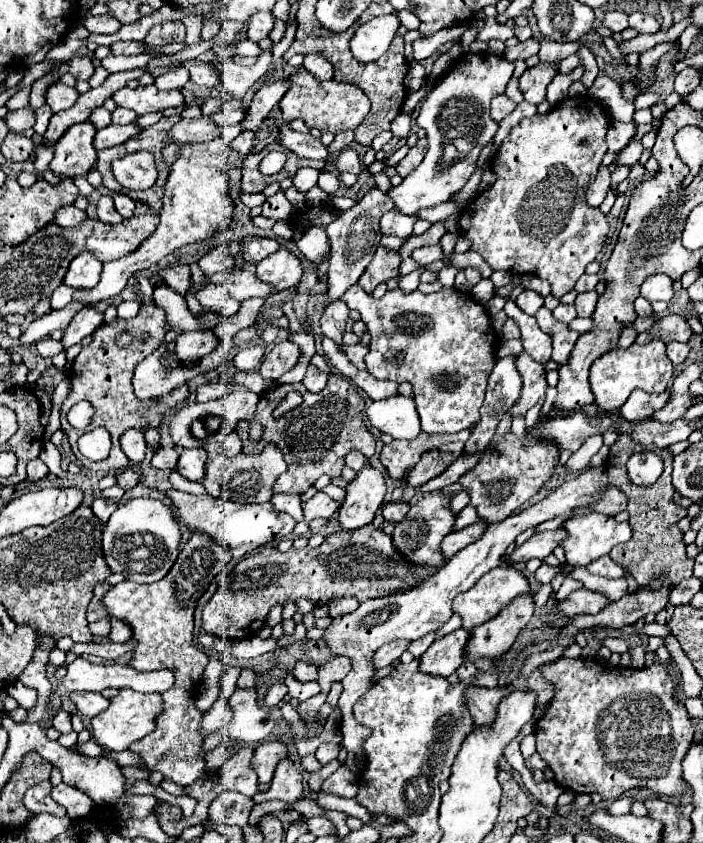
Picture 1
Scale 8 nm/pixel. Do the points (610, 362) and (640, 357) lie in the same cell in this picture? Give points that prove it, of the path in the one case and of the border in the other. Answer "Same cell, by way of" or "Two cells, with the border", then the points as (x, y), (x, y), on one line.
Same cell, by way of (623, 363)

